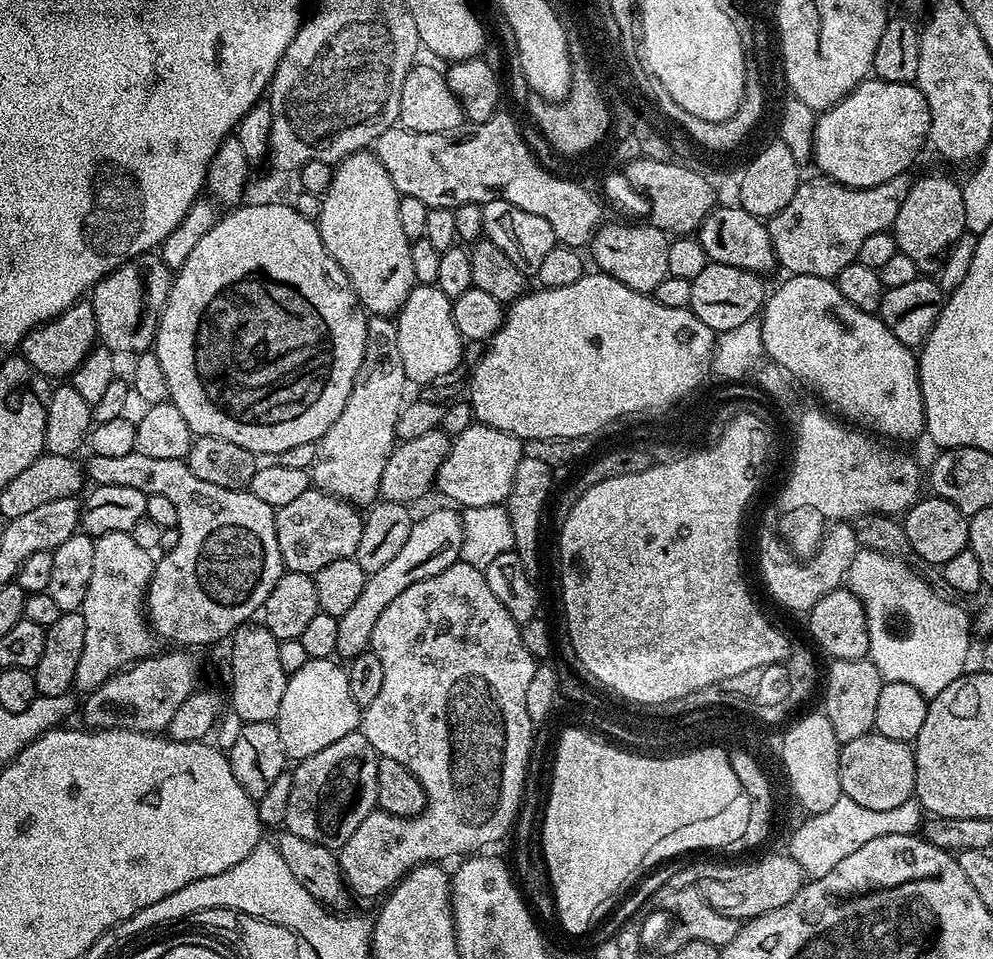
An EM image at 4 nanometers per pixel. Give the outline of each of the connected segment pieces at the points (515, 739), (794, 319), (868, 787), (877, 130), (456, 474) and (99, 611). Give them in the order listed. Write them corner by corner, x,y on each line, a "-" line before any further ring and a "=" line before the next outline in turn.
463,562
451,564
446,570
442,570
442,574
434,574
434,578
422,578
422,582
414,582
414,586
402,590
402,594
398,594
398,598
394,598
394,602
390,602
390,606
386,606
382,614
378,614
378,622
374,622
370,651
378,654
378,659
382,661
382,691
378,693
378,698
374,698
374,702
370,702
368,708
363,709
359,731
363,732
370,746
374,746
377,757
400,762
421,783
427,800
424,809
417,816
395,816
381,810
370,813
362,826
358,826
358,830
354,830
354,834
350,834
348,841
338,850
340,873
349,889
355,895
357,892
360,896
380,898
396,885
397,880
403,880
410,869
420,864
445,862
451,856
464,858
469,854
479,853
487,849
484,848
487,844
496,844
504,835
508,836
513,831
524,795
525,777
530,772
528,755
532,752
534,726
530,722
530,714
526,714
526,689
534,679
538,660
530,654
530,650
526,650
526,646
522,646
520,625
514,618
510,618
510,610
506,610
506,606
502,606
502,602
494,598
483,571
=
793,275
787,279
764,301
759,317
763,355
825,400
827,411
841,421
889,436
884,437
889,441
923,437
924,399
917,353
898,342
877,313
858,310
854,302
842,298
835,279
=
875,730
862,738
854,738
854,742
840,746
838,778
841,793
854,798
858,806
867,806
870,810
894,810
894,806
902,806
902,802
913,799
916,791
916,754
913,745
886,738
=
869,78
863,80
850,94
846,94
834,106
823,109
817,115
812,143
812,160
829,180
837,180
851,188
882,186
890,178
905,175
916,155
928,144
930,130
930,106
915,83
899,84
=
479,422
471,423
449,443
446,458
442,466
438,466
435,491
440,491
448,499
445,501
464,510
503,505
514,486
514,474
522,455
522,441
506,430
=
115,532
95,537
94,567
90,587
80,607
86,618
86,643
78,662
75,687
87,694
102,686
116,672
145,656
153,655
154,633
146,615
148,583
152,580
153,553
142,550
131,532

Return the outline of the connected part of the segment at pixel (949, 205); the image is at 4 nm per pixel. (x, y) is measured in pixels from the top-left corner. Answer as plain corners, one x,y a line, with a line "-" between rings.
924,176
921,180
913,179
908,185
908,193
902,206
898,206
898,218
894,218
890,231
896,239
898,251
906,254
906,258
912,258
921,266
927,266
931,260
939,261
966,231
965,203
961,185
955,184
948,176

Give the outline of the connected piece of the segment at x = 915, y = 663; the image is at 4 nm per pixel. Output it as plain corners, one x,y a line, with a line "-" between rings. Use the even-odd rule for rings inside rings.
865,548
851,563
846,584
864,603
870,630
867,659
878,666
878,674
885,682
906,682
906,686
914,686
914,690
931,698
942,694
950,682
965,675
974,628
969,613
967,616
959,608
959,603
939,596
927,579
923,580
904,563
908,562
901,557
878,554
-
894,618
906,622
900,636
892,632

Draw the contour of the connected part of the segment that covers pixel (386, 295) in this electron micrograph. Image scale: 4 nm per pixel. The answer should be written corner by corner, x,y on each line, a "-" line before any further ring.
371,151
355,152
335,165
332,173
332,185
324,193
320,202
318,227
320,237
334,262
342,266
342,270
350,278
356,299
365,313
374,316
395,317
400,307
406,302
410,290
415,288
416,275
414,262
410,262
411,243
402,230
402,222
398,218
400,193
394,182
390,182
390,174
386,174
386,166

